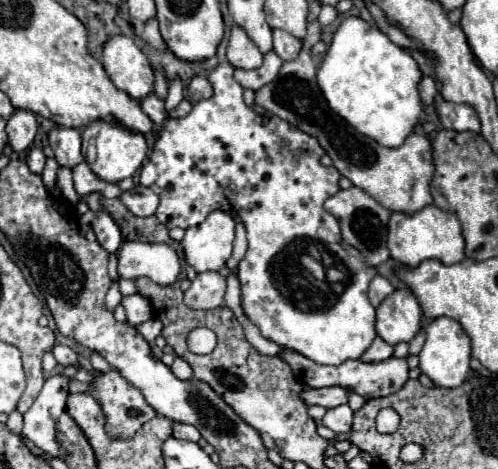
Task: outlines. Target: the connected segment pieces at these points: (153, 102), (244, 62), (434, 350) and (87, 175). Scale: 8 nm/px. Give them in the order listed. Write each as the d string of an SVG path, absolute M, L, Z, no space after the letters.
M148 95L148 97L142 101L142 111L150 117L150 121L152 121L156 127L164 127L166 121L168 121L168 113L166 113L164 101L160 101L156 95Z
M234 25L228 41L228 61L236 69L258 69L262 65L262 53L252 39Z
M450 317L432 319L426 327L426 343L418 357L422 373L428 375L436 387L462 385L470 371L470 337L462 329L462 325Z
M82 161L80 165L76 165L76 169L72 169L72 173L74 173L74 187L76 187L76 193L78 193L80 197L86 197L86 195L98 191L98 193L102 193L104 197L112 199L112 197L118 197L118 195L122 193L116 185L98 179L98 177L92 173L92 169L90 169L84 161Z

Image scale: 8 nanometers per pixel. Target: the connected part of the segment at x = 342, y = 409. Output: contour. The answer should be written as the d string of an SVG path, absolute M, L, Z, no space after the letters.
M338 405L334 409L328 409L322 423L332 429L336 435L348 435L352 429L352 409L348 405Z

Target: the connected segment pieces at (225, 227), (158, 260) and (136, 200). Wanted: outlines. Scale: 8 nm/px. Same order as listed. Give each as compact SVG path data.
M210 213L208 219L196 227L186 229L182 239L186 263L198 273L220 271L232 257L236 221L224 213Z
M122 241L118 249L118 275L122 279L150 277L160 285L172 285L180 273L180 261L172 247Z
M136 185L130 191L124 191L120 195L120 199L138 217L150 217L158 209L156 193L152 189L148 189L148 187L142 187L142 185Z

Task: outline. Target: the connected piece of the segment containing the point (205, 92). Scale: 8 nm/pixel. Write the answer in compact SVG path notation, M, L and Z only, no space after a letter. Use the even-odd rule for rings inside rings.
M202 75L192 77L190 83L188 83L188 99L192 103L196 103L196 101L202 101L202 99L210 99L210 97L212 97L210 81L206 77L202 77Z

